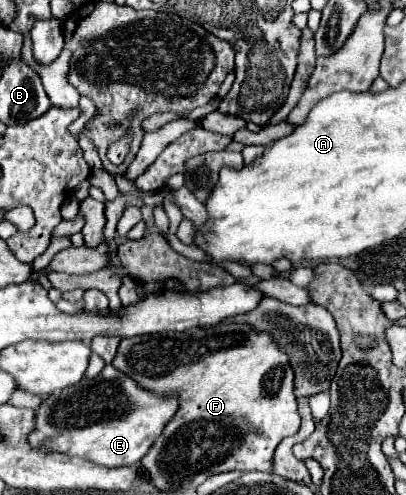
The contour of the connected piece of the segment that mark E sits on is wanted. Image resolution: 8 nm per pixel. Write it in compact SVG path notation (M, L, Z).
M105 365L95 379L83 379L43 399L35 413L35 427L29 433L29 443L41 451L81 457L109 469L133 467L141 461L145 451L149 451L153 439L161 435L173 411L177 411L173 399L149 395L149 391L137 387L125 373L117 371L113 365Z

